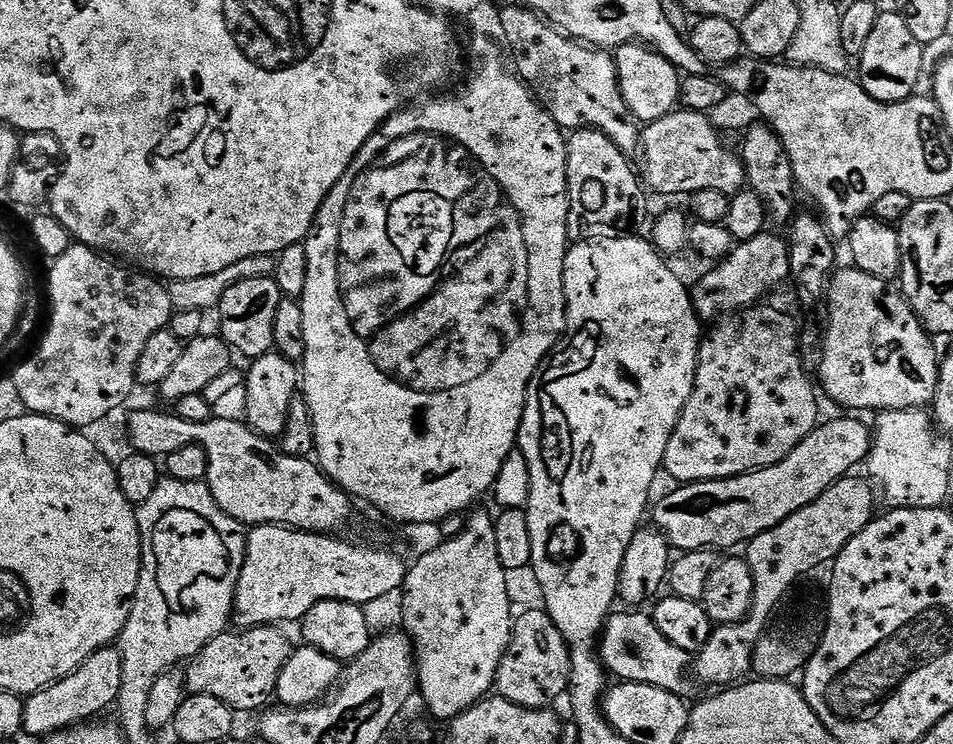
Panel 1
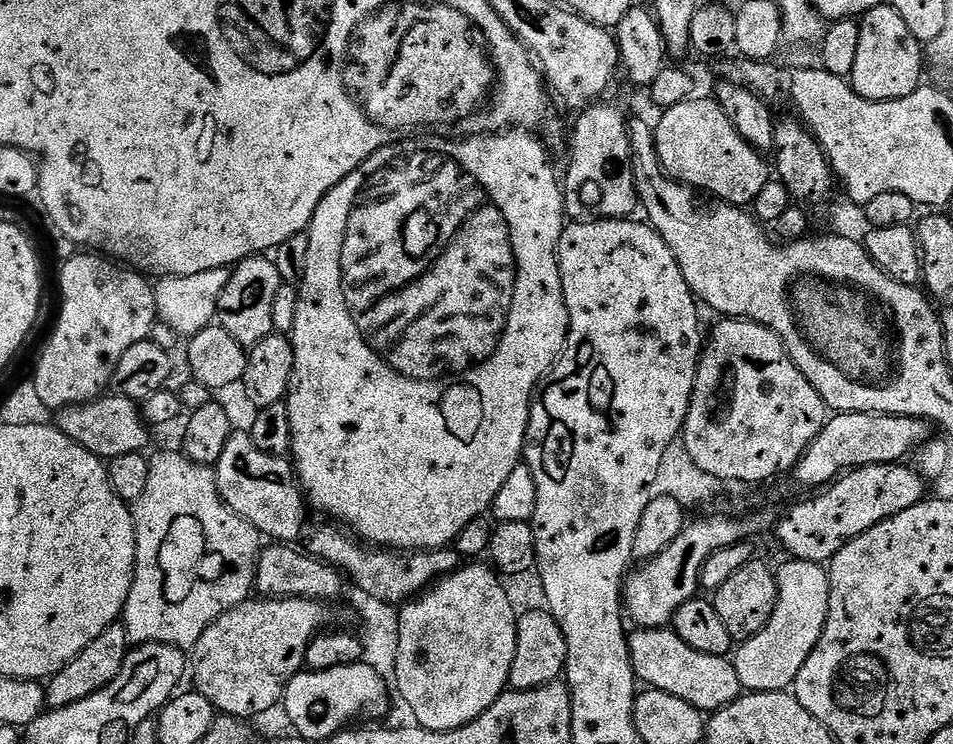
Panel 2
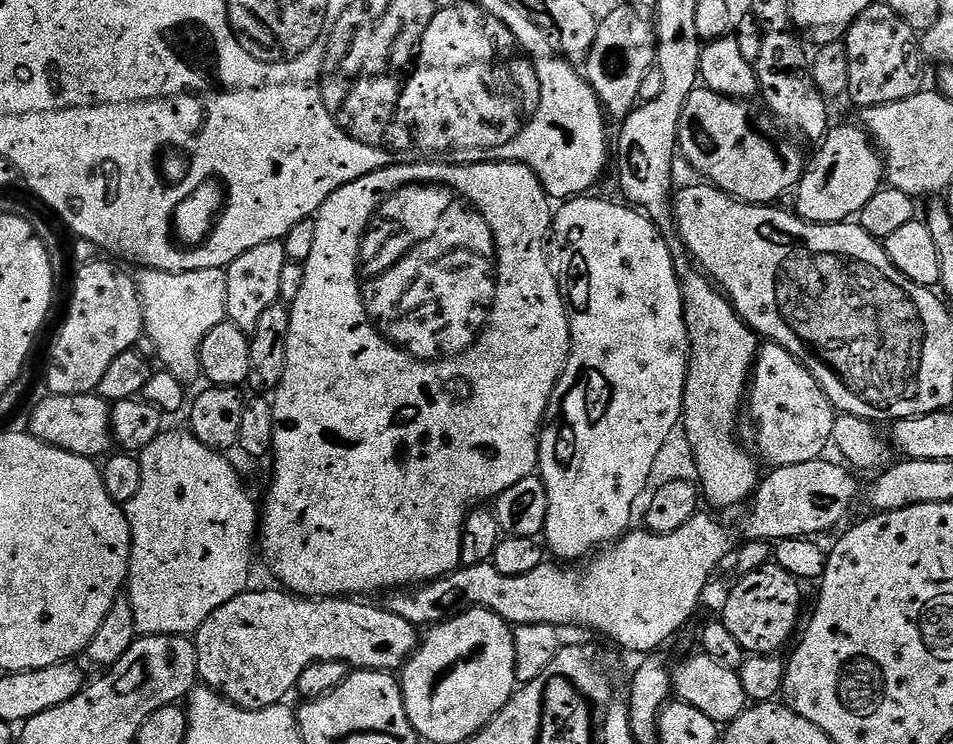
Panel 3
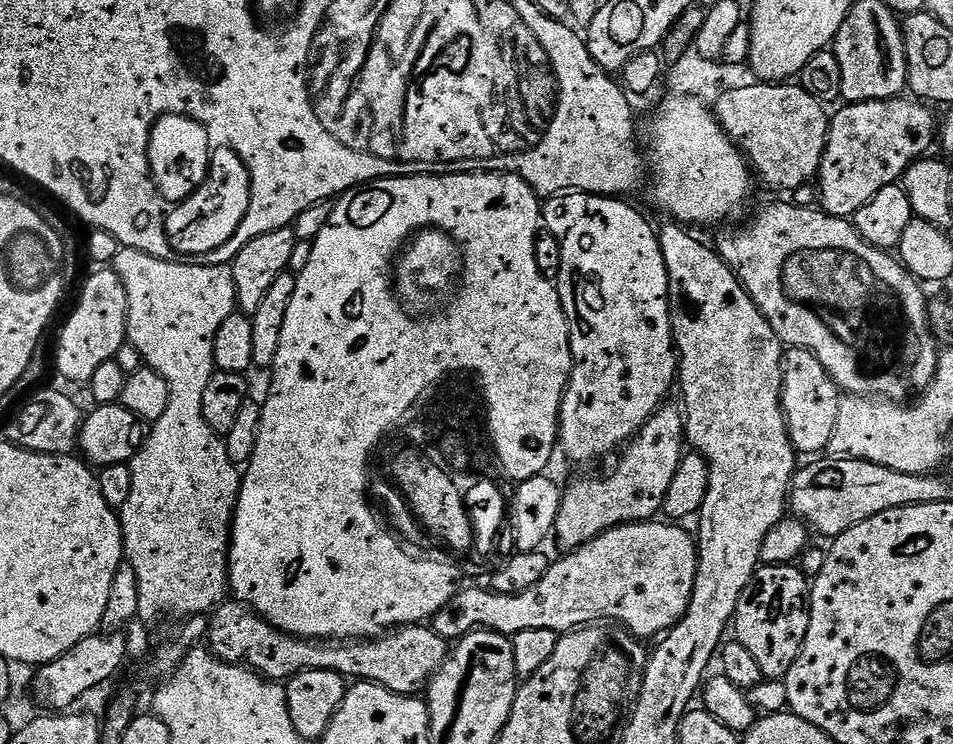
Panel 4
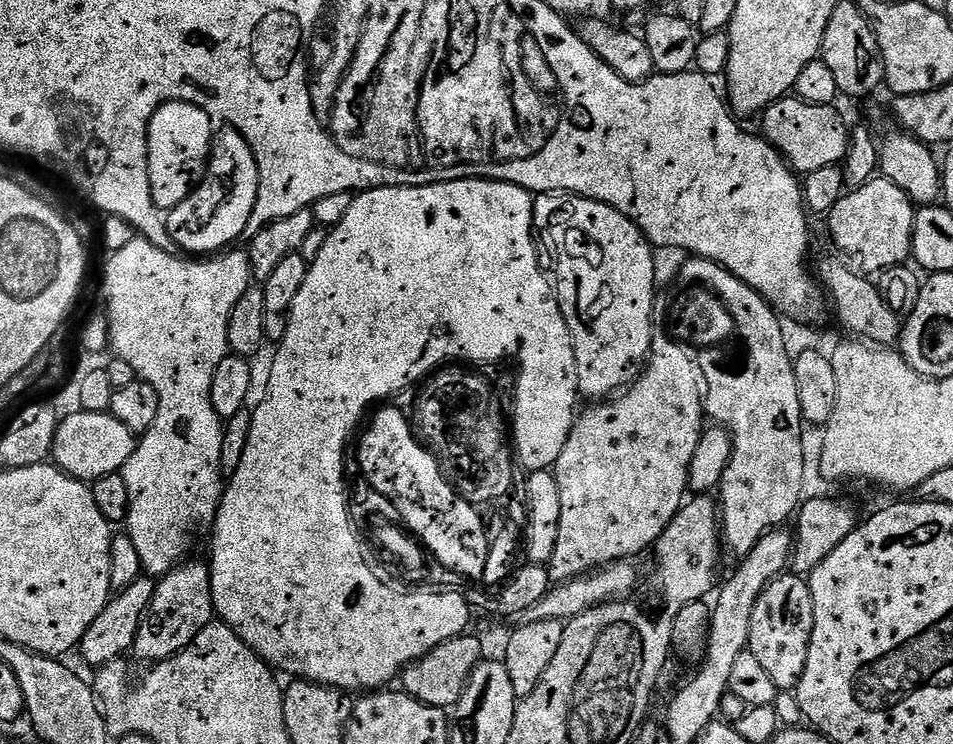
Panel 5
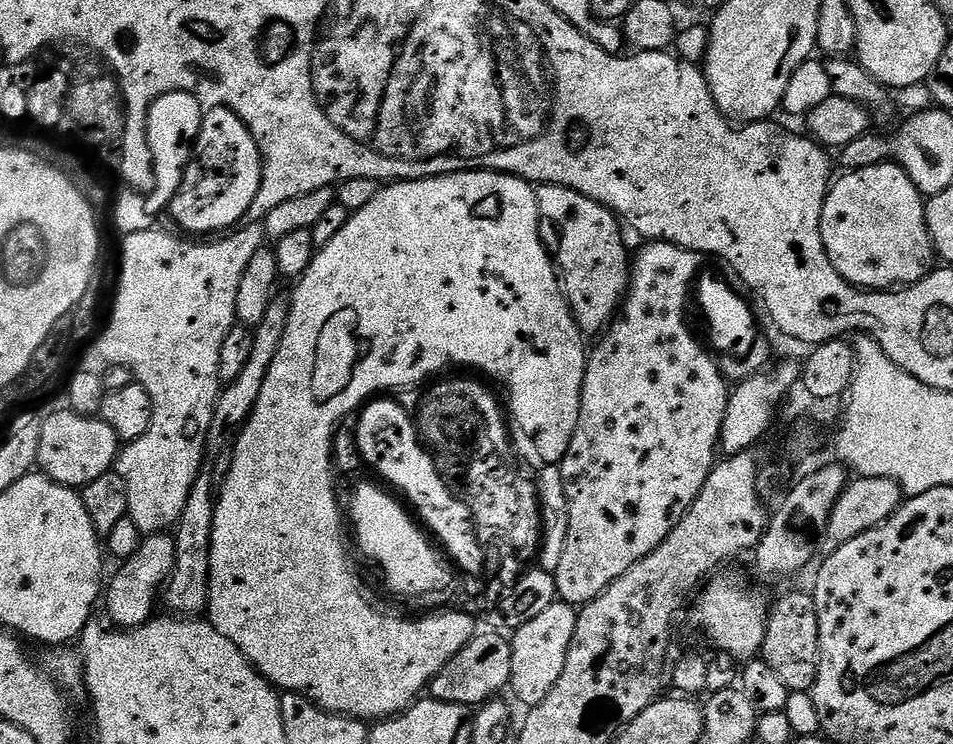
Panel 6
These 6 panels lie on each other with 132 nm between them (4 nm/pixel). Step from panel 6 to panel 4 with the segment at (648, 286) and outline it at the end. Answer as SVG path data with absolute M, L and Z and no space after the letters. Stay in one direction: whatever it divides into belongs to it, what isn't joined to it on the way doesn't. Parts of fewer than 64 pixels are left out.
M662 406L640 431L628 441L626 447L619 453L620 461L616 469L605 480L576 480L569 488L563 489L560 498L560 513L556 519L554 540L564 547L564 550L581 548L596 536L617 528L620 524L635 524L648 522L653 519L655 512L659 513L664 506L666 490L670 490L670 482L674 482L674 474L678 474L680 459L686 451L686 437L684 434L684 414L679 407L668 408Z

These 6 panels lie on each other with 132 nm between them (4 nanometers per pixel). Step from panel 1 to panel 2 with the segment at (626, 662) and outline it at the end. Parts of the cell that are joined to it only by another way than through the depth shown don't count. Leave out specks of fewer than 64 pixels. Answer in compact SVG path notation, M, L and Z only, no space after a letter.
M637 627L628 638L630 662L636 671L636 679L641 685L656 688L659 692L674 694L682 702L690 702L700 712L711 714L730 706L742 695L733 661L728 656L702 654L694 650L671 627Z

